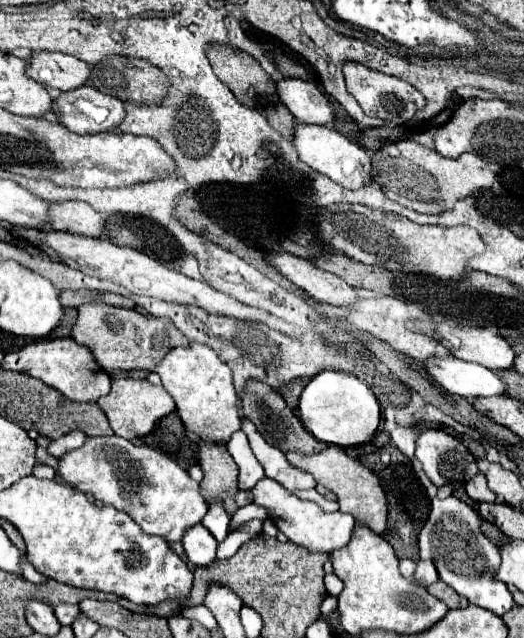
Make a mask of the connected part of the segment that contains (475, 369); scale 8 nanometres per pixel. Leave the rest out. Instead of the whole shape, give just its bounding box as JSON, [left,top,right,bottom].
[425,355,505,399]

